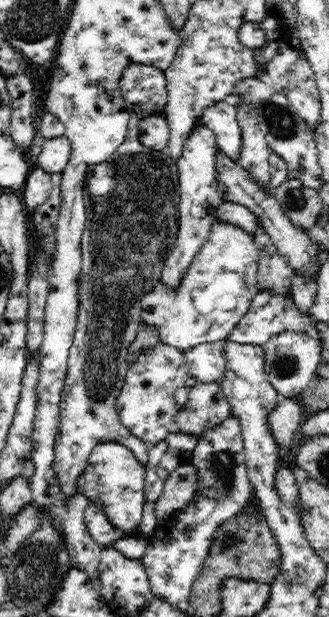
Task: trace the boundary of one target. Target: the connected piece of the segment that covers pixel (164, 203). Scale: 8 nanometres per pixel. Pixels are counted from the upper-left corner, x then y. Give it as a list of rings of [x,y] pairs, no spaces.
[[[135,113],[130,115],[130,122],[128,128],[128,134],[125,142],[121,144],[121,147],[116,150],[116,152],[111,156],[110,160],[103,163],[92,164],[89,167],[88,178],[85,188],[85,198],[86,198],[86,224],[82,237],[82,270],[79,279],[79,308],[78,308],[78,318],[76,322],[76,328],[74,332],[74,339],[72,342],[72,347],[70,348],[70,353],[68,356],[68,368],[66,382],[64,383],[64,389],[59,402],[59,426],[56,427],[55,436],[55,458],[52,460],[52,474],[58,482],[58,488],[60,488],[60,494],[66,498],[66,500],[71,500],[73,496],[77,496],[79,492],[79,478],[81,478],[84,470],[86,469],[87,463],[90,460],[90,454],[93,452],[97,445],[102,445],[103,443],[116,442],[132,450],[132,453],[137,457],[139,462],[142,462],[145,466],[149,465],[149,454],[148,450],[150,446],[148,443],[143,442],[140,438],[137,438],[134,434],[130,433],[130,430],[123,426],[120,421],[119,413],[116,408],[116,400],[121,392],[121,388],[126,380],[127,371],[129,369],[129,364],[127,364],[127,350],[131,346],[131,342],[135,340],[137,330],[142,326],[143,322],[141,319],[142,298],[146,296],[147,293],[151,293],[154,290],[154,286],[159,282],[162,270],[167,260],[167,257],[171,254],[171,251],[175,249],[175,242],[178,236],[179,221],[180,221],[180,184],[179,184],[179,172],[176,161],[171,159],[166,151],[157,151],[151,148],[143,147],[143,143],[139,142],[139,122],[141,117]]]

